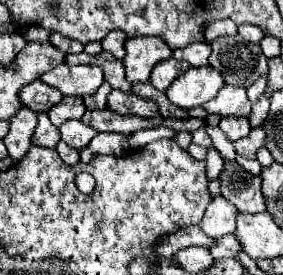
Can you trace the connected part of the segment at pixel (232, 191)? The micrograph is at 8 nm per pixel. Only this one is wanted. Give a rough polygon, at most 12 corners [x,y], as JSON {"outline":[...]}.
{"outline":[[226,164],[222,196],[240,212],[264,212],[260,178]]}

